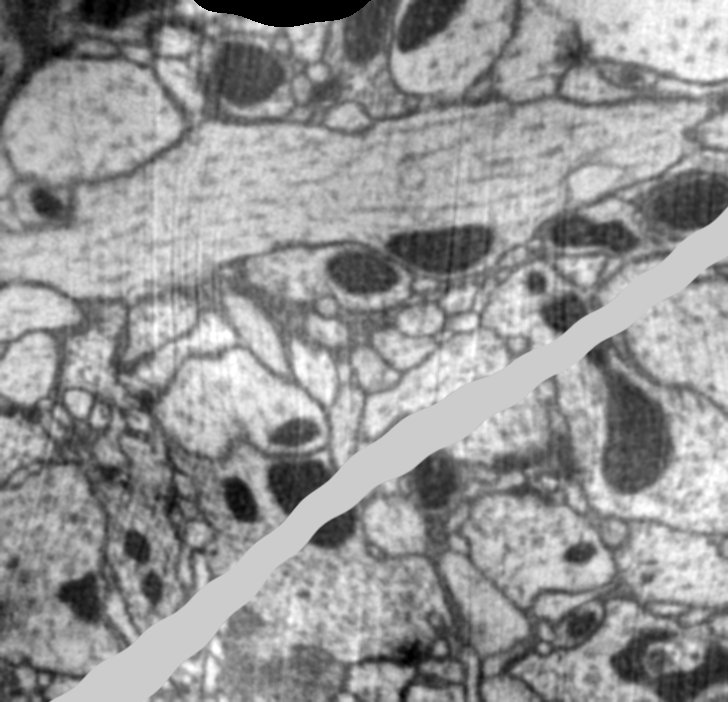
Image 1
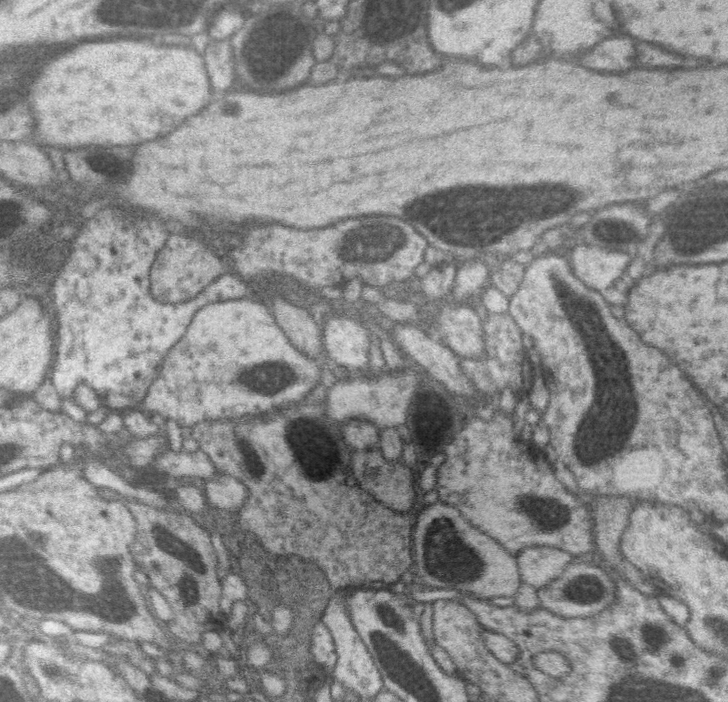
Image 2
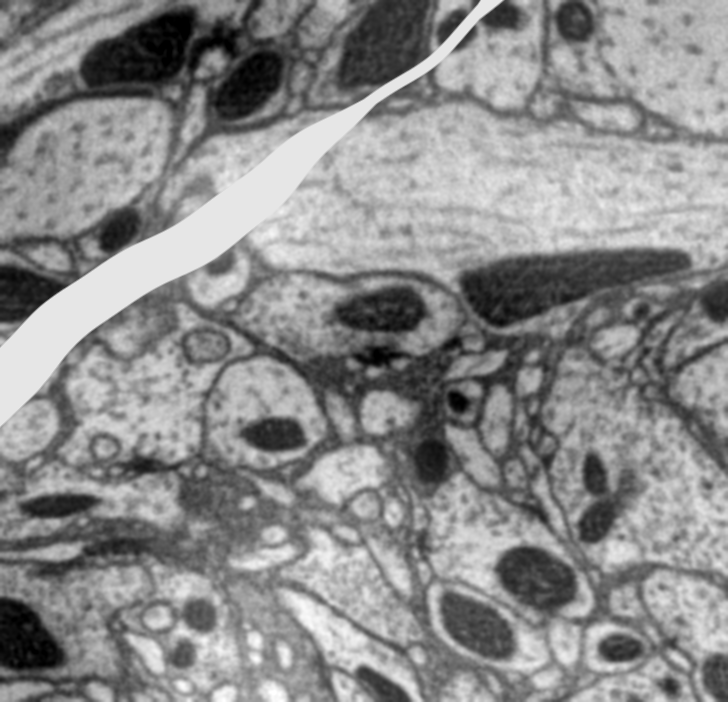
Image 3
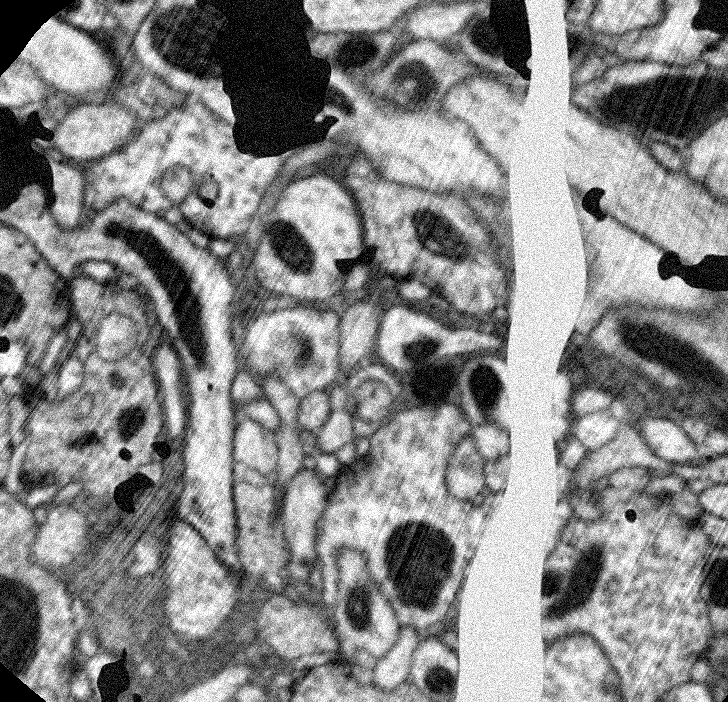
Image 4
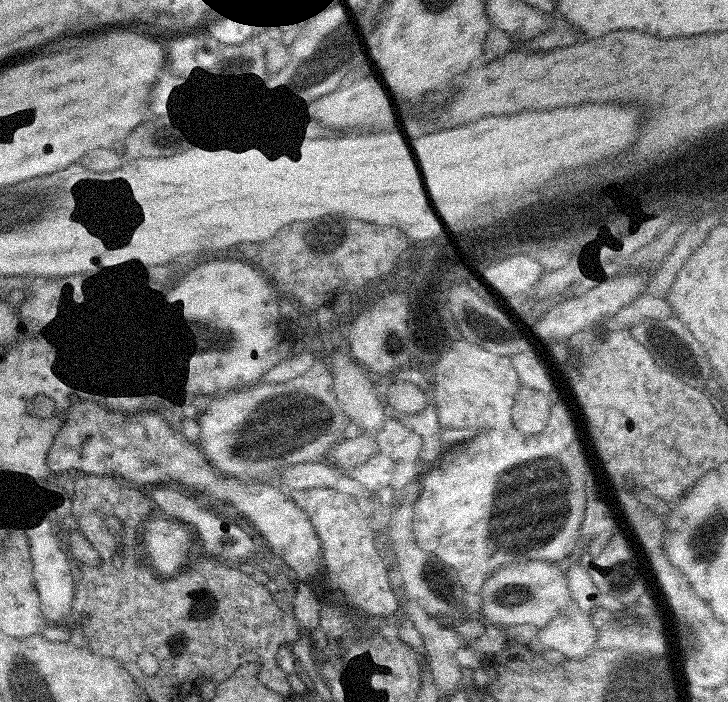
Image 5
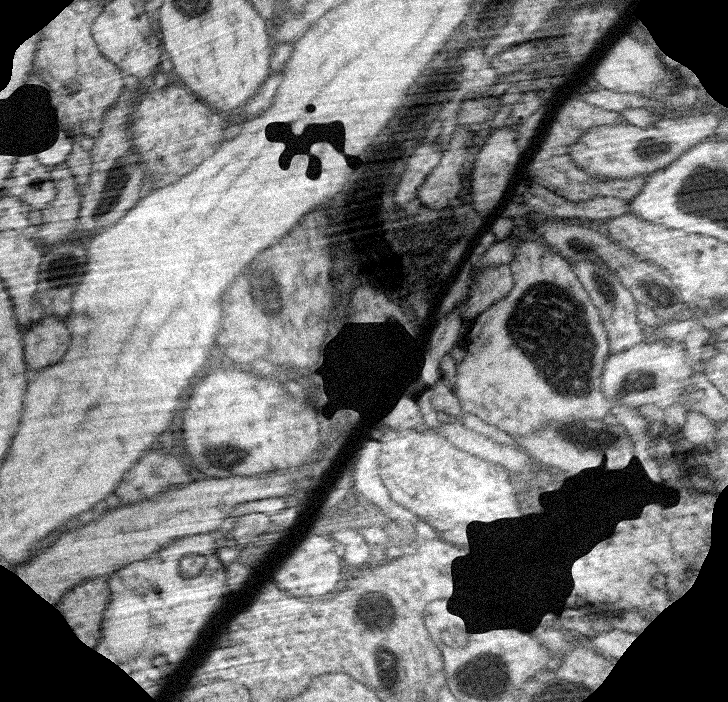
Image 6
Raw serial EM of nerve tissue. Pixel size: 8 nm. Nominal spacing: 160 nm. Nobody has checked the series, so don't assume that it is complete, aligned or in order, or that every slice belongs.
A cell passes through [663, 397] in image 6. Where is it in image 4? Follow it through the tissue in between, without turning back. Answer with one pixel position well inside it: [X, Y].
[367, 619]

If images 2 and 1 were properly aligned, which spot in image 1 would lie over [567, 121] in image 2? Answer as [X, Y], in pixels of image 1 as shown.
[526, 148]

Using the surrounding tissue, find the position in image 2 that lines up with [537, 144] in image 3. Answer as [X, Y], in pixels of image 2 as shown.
[509, 87]

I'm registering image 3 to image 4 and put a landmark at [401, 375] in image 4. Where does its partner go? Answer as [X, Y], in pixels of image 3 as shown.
[407, 449]

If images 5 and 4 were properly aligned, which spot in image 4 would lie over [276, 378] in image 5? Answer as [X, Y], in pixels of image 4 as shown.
[311, 300]

